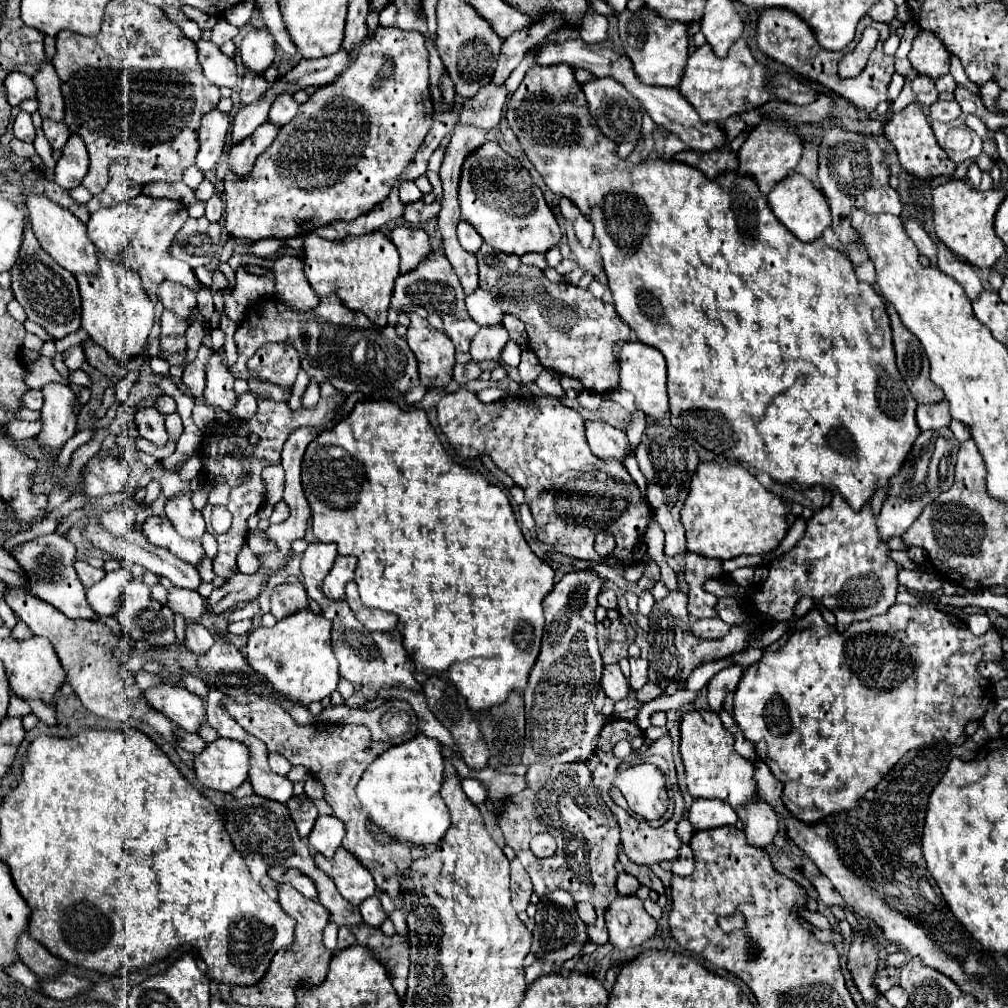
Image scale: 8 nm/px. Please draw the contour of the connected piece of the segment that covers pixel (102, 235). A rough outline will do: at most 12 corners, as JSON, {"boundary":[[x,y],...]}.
{"boundary":[[147,195],[95,211],[89,239],[139,273],[199,289],[169,255],[189,215]]}

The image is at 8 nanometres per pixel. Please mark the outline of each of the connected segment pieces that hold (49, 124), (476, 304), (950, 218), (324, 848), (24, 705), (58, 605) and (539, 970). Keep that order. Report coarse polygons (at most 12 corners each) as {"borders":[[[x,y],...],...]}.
{"borders":[[[43,119],[43,133],[53,149],[63,149],[69,135],[65,123]],[[487,289],[465,297],[471,319],[499,323],[503,309]],[[933,189],[937,237],[973,267],[1007,251],[995,235],[1005,191]],[[319,815],[309,843],[333,859],[345,837],[343,821]],[[11,691],[9,713],[11,717],[27,715],[29,703]],[[51,533],[7,549],[25,589],[69,619],[95,619],[75,545]],[[536,961],[525,969],[530,985],[543,974],[543,961]]]}

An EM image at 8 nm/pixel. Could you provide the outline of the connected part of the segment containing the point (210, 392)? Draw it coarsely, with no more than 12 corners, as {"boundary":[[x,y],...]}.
{"boundary":[[219,355],[207,363],[205,403],[231,413],[235,377]]}

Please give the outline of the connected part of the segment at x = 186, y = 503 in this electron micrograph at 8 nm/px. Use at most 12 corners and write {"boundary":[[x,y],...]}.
{"boundary":[[189,493],[165,501],[165,515],[181,537],[205,533],[201,511]]}

